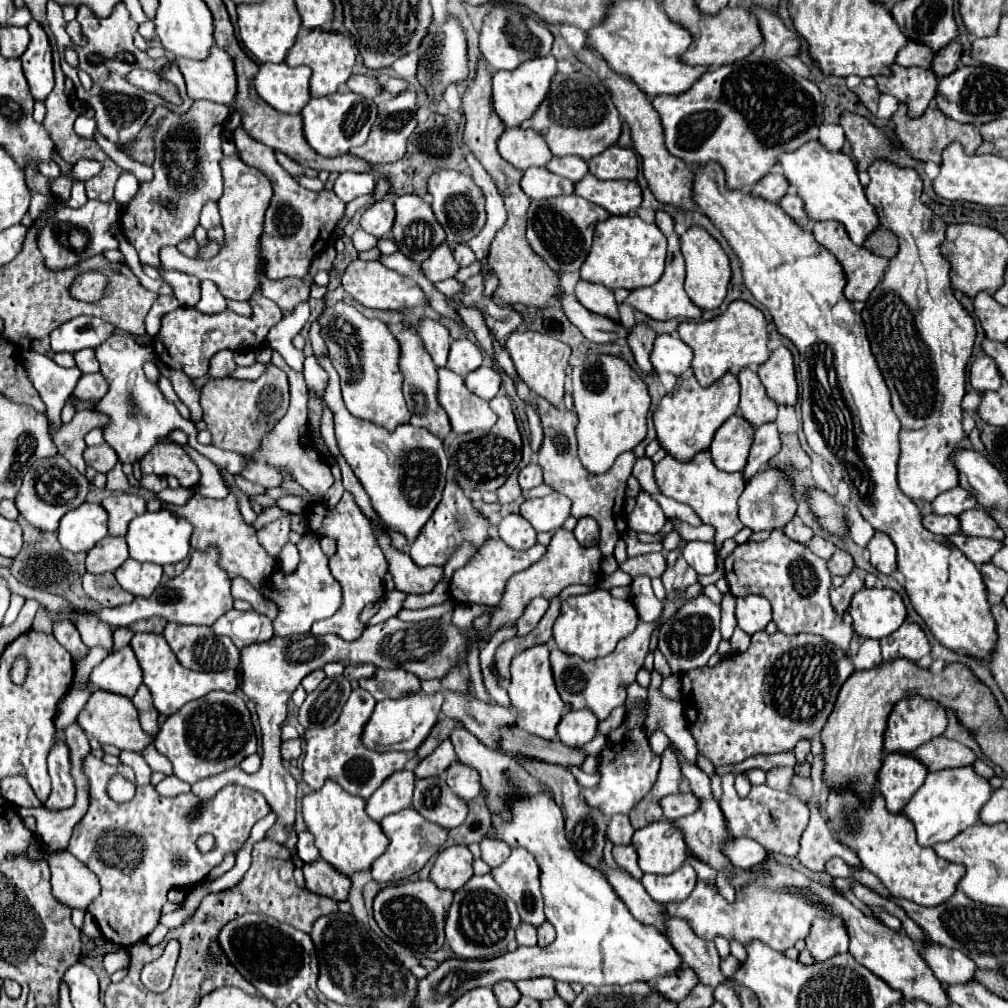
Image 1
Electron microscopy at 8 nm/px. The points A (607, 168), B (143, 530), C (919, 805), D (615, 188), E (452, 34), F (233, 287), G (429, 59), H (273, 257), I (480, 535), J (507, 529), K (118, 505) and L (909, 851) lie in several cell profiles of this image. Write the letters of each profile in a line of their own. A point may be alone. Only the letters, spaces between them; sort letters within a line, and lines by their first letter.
A
B
C
D
E G
F
H
I
J
K
L

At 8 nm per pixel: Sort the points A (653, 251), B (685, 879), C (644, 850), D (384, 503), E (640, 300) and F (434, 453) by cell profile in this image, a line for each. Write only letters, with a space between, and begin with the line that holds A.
A
B
C
D F
E

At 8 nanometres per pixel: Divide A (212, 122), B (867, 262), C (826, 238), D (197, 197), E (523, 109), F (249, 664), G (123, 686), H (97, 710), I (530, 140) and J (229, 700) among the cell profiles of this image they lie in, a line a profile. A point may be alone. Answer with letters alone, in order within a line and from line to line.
A D
B C
E
F
G
H
I
J

